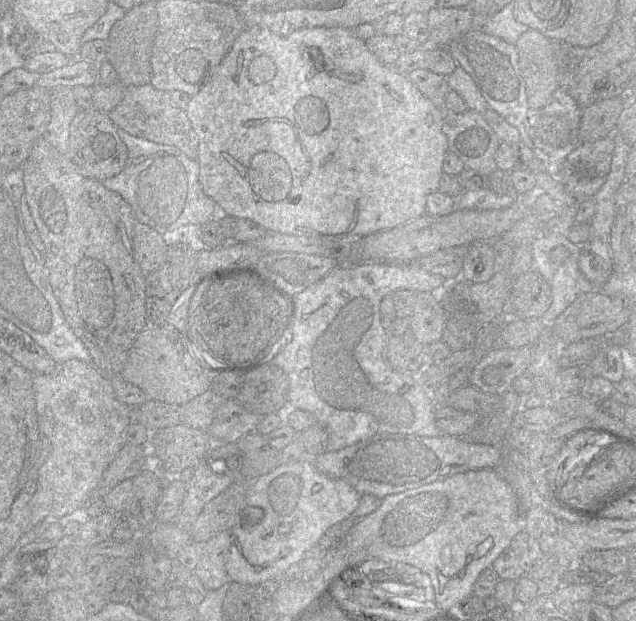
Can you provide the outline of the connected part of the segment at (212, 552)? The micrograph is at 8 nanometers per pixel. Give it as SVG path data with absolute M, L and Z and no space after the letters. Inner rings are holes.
M222 531L204 543L202 557L192 572L207 591L231 582L224 565L229 541L230 532Z

